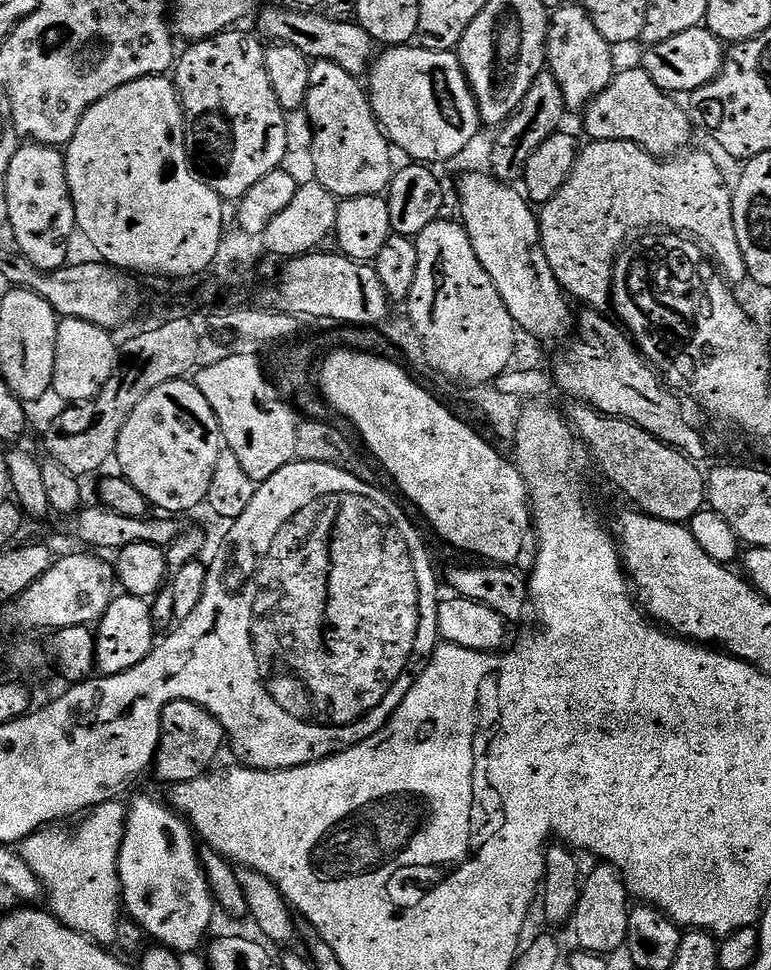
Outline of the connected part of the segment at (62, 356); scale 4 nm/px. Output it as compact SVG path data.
M60 320L60 329L56 331L56 357L54 358L54 378L52 392L60 400L68 400L69 405L81 404L83 400L95 400L97 394L106 386L118 367L118 344L112 341L113 333L107 328L99 328L90 322L81 320Z

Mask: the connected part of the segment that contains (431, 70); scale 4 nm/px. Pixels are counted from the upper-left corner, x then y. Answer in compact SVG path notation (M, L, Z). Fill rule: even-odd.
M419 46L385 47L372 61L366 76L366 91L372 102L372 113L384 129L385 136L399 151L401 148L408 155L409 161L429 166L444 164L462 155L482 131L476 99L455 51L435 52Z

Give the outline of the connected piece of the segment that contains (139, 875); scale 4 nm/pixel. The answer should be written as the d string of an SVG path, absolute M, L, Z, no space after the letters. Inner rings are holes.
M140 796L133 802L132 808L127 809L126 819L124 821L124 841L120 847L120 894L122 897L123 907L126 909L127 915L131 917L138 927L143 928L149 937L152 936L157 945L170 948L174 952L187 954L192 952L200 943L205 943L204 935L208 932L208 927L212 924L212 908L214 912L214 897L212 895L212 887L208 885L208 879L204 873L204 868L200 864L200 848L198 847L197 837L194 835L189 823L180 815L179 812L171 807L165 806L152 796ZM160 927L172 928L172 936L167 936Z

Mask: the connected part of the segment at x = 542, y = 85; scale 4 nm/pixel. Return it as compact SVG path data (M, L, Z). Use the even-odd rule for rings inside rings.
M547 70L540 72L538 78L534 78L534 86L526 90L526 98L522 98L516 113L509 116L508 123L503 125L504 136L498 137L496 145L492 148L491 175L505 182L519 181L523 177L524 164L530 158L530 154L534 154L534 150L538 150L538 146L542 146L546 138L561 131L563 124L560 123L563 122L564 116L566 117L566 109L558 78L554 78L554 74Z

